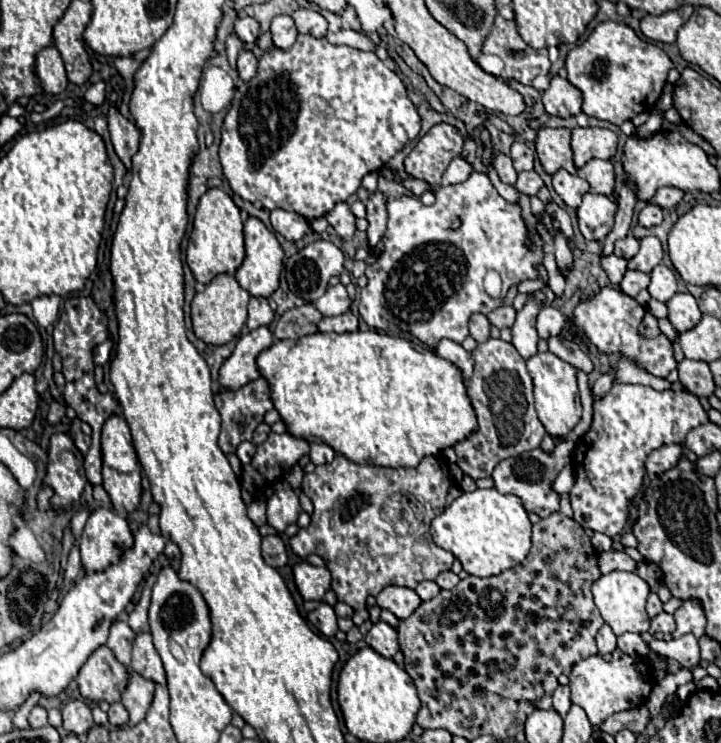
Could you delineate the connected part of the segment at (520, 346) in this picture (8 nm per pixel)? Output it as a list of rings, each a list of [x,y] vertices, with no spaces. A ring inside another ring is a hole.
[[[530,300],[516,316],[516,322],[512,326],[512,344],[516,346],[516,350],[520,352],[520,356],[532,358],[536,354],[536,346],[538,346],[538,332],[534,328],[536,322],[536,314],[540,310],[540,300]]]

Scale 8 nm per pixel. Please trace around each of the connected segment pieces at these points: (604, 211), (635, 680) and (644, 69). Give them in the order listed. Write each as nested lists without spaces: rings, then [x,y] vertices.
[[[584,194],[582,204],[576,208],[578,228],[586,240],[604,240],[606,234],[612,230],[616,202],[608,196],[600,194]]]
[[[590,656],[574,664],[568,678],[570,678],[572,702],[584,708],[592,726],[598,726],[616,712],[642,706],[654,684],[650,664],[646,666],[642,658],[632,658],[632,656],[622,656],[612,662],[606,662],[602,656]]]
[[[602,22],[566,56],[568,80],[582,92],[582,112],[616,126],[640,112],[650,112],[666,84],[672,60],[654,42],[646,42],[622,22]]]

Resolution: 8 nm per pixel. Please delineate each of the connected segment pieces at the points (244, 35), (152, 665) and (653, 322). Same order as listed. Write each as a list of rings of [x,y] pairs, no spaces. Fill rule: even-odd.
[[[240,16],[234,24],[234,32],[236,36],[242,40],[242,42],[248,42],[248,44],[254,44],[260,36],[260,26],[254,18],[250,16]]]
[[[138,634],[136,636],[130,668],[134,672],[142,674],[142,678],[146,678],[146,680],[152,680],[156,684],[166,684],[164,666],[162,666],[162,660],[160,660],[154,644],[152,644],[150,634]]]
[[[646,312],[646,316],[644,316],[638,332],[640,332],[642,338],[656,338],[656,336],[660,334],[660,330],[658,330],[658,320],[656,320],[650,312]]]

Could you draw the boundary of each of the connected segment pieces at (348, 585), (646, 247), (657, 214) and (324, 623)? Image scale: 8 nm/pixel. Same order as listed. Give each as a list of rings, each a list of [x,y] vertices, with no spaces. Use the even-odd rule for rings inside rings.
[[[338,454],[330,464],[316,466],[314,472],[304,474],[302,490],[314,504],[312,522],[290,538],[290,548],[300,558],[318,554],[332,574],[334,594],[354,610],[362,610],[368,596],[378,596],[390,584],[414,590],[420,582],[436,580],[440,572],[450,570],[454,556],[428,540],[432,518],[442,514],[450,502],[462,494],[462,490],[452,482],[444,460],[428,456],[416,468],[380,468],[354,464]],[[338,552],[348,556],[348,564],[340,566],[336,562]]]
[[[646,236],[640,240],[640,250],[634,258],[628,260],[628,270],[640,270],[640,272],[650,272],[656,264],[662,262],[662,246],[660,240],[654,236]]]
[[[646,204],[640,212],[638,212],[638,224],[644,226],[644,228],[650,228],[650,226],[658,226],[662,222],[662,208],[660,206],[654,206],[654,204]]]
[[[322,602],[316,610],[312,610],[312,612],[308,614],[308,620],[312,622],[312,626],[318,628],[320,634],[324,634],[324,636],[328,636],[328,638],[338,632],[338,618],[336,618],[336,614],[334,614],[334,608],[328,606],[326,602]]]

